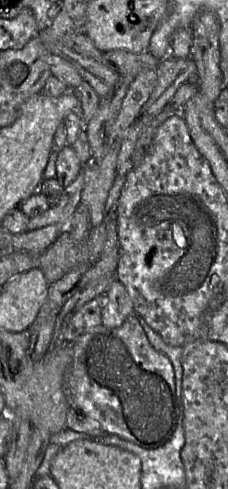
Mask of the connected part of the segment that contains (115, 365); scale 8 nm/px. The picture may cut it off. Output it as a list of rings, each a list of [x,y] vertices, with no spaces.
[[[132,314],[117,328],[100,324],[70,343],[74,356],[63,379],[63,391],[69,407],[99,422],[106,432],[139,446],[154,449],[164,445],[182,424],[181,396],[176,393],[171,361],[151,345],[139,317]]]

